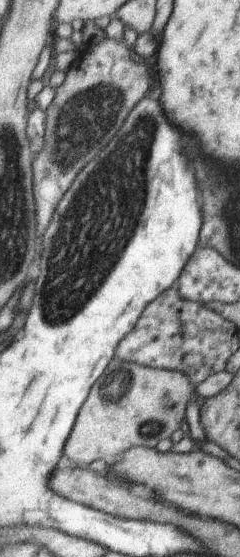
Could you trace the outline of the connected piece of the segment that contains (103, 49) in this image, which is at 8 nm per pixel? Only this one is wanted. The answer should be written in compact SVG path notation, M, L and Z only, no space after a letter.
M105 38L99 44L94 45L94 47L90 47L88 51L85 51L80 57L78 57L71 65L71 67L66 72L66 78L62 85L57 88L57 94L52 102L52 105L47 109L47 128L45 135L45 146L40 154L36 155L34 161L34 183L35 183L35 198L37 203L37 220L39 225L39 239L42 241L42 249L43 249L43 235L45 231L48 230L50 222L53 221L53 217L56 214L58 204L63 200L65 195L68 193L69 189L73 186L73 183L76 181L78 174L81 173L82 170L85 169L88 163L92 162L94 158L97 157L98 154L101 153L102 150L118 135L119 131L122 129L122 126L125 125L125 121L128 119L129 115L133 113L133 109L146 97L146 93L150 91L150 75L148 75L148 69L146 69L146 65L144 62L138 63L138 61L134 61L132 59L132 55L130 55L130 49L128 49L128 45L124 42L124 40L111 40Z

